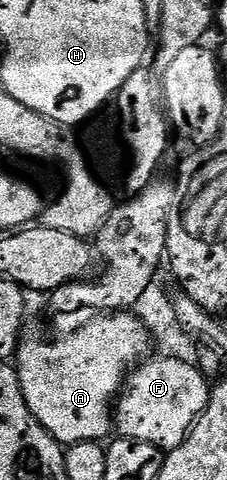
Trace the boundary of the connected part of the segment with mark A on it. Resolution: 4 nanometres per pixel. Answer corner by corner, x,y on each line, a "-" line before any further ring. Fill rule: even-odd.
115,311
98,315
95,321
87,323
83,329
75,331
71,337
58,337
55,341
45,341
38,333
23,332
16,354
18,382
26,400
28,411
63,446
69,447
81,441
101,442
112,433
112,406
123,388
128,376
128,368
139,364
152,349
152,337
141,319
130,311

